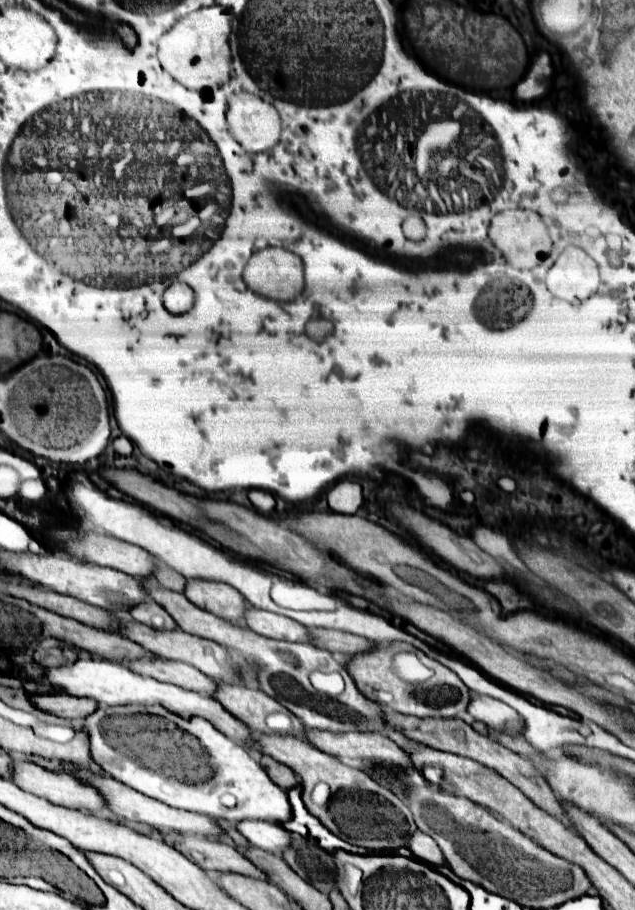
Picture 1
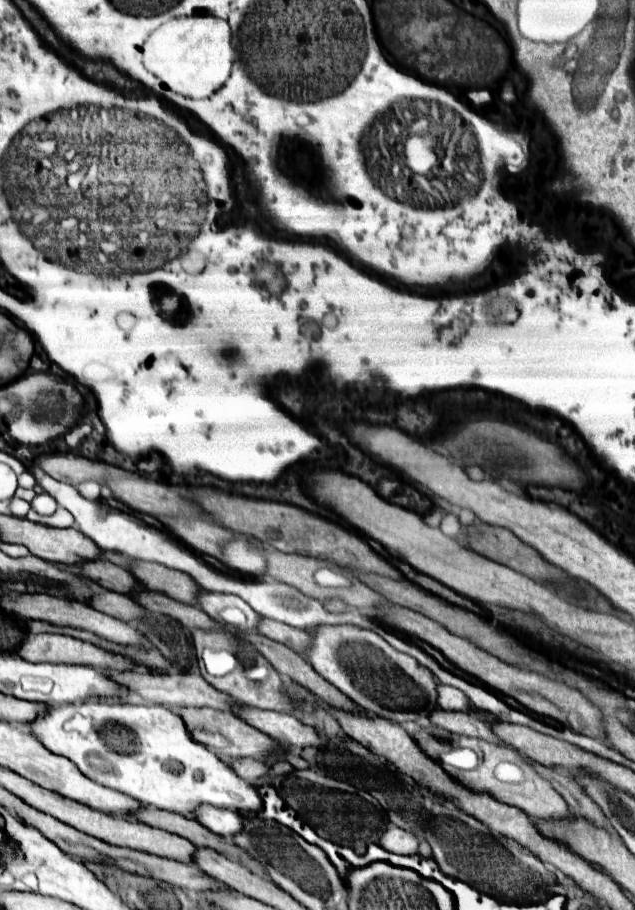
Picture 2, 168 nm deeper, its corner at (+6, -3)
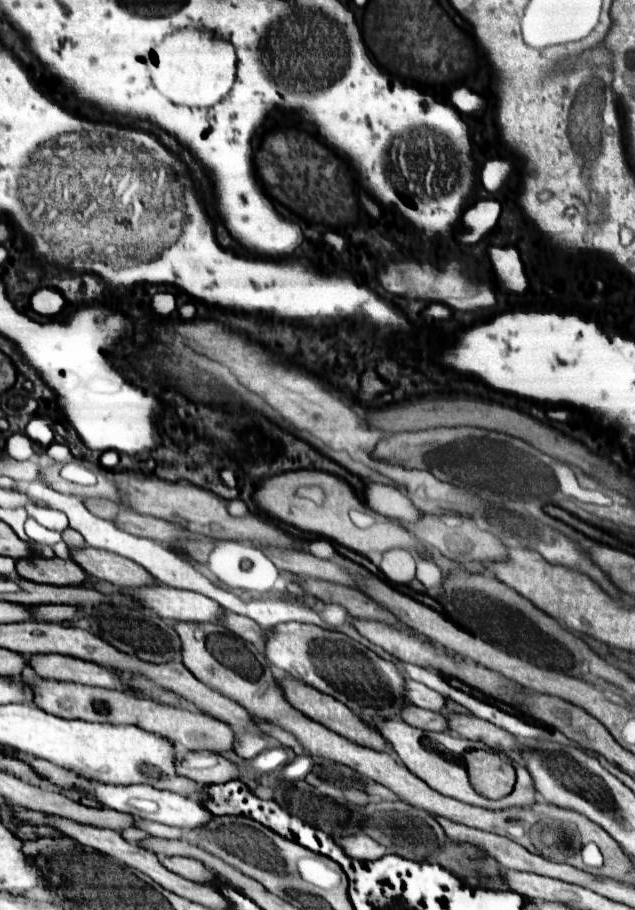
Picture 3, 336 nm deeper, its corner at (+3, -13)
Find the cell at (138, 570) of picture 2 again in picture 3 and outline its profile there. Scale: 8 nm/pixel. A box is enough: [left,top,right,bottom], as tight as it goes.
[70,546,156,588]

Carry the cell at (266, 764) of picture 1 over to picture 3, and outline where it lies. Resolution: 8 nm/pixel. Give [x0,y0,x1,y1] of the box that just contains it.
[175,751,240,784]

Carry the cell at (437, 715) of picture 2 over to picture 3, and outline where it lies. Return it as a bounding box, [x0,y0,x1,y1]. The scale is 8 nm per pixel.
[402,706,450,732]

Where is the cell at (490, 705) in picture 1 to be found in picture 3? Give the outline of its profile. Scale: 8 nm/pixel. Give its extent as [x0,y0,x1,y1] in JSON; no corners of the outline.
[406,680,446,712]

